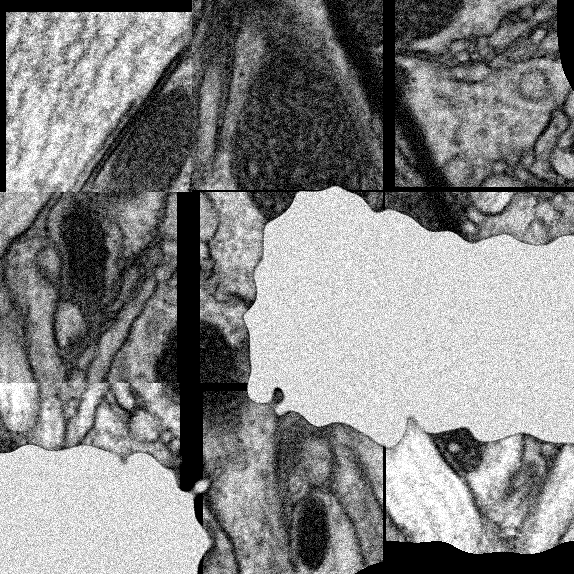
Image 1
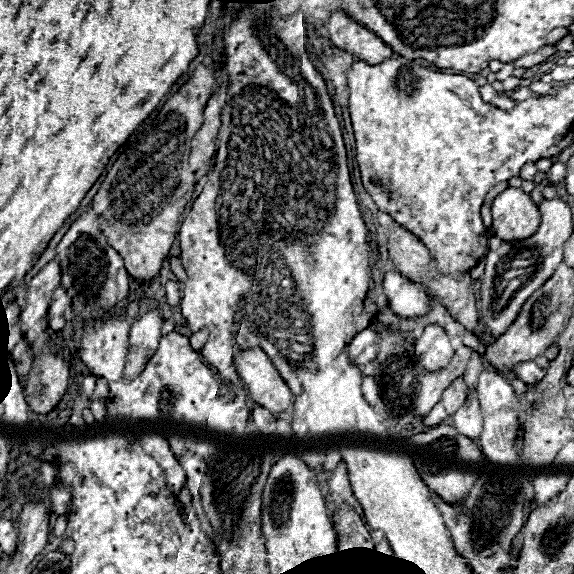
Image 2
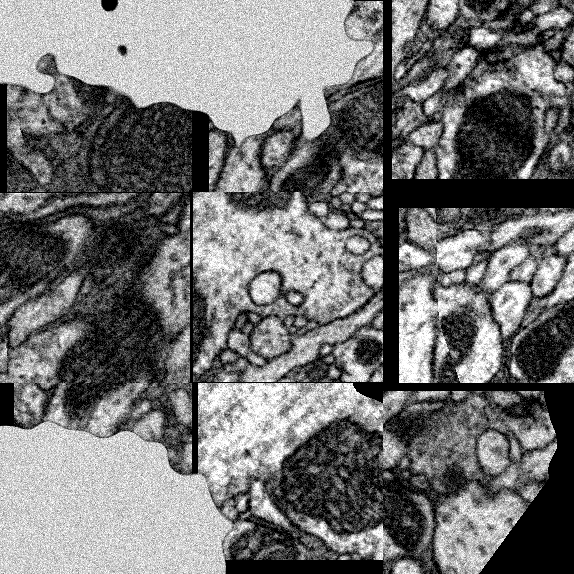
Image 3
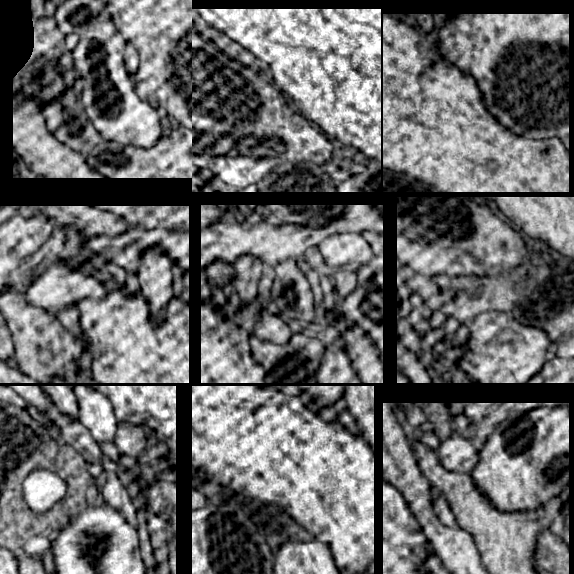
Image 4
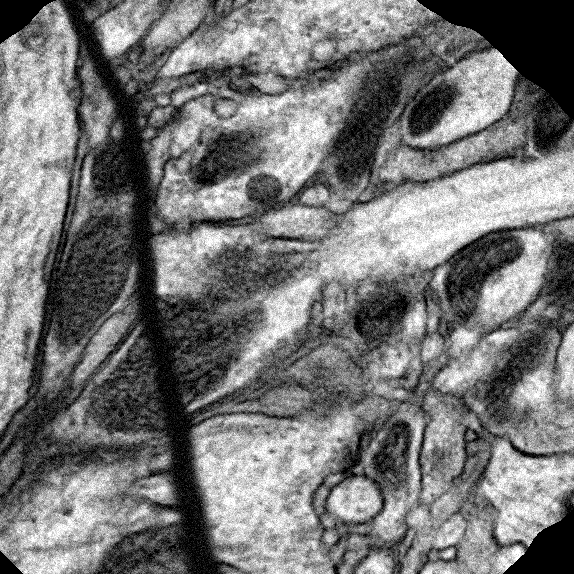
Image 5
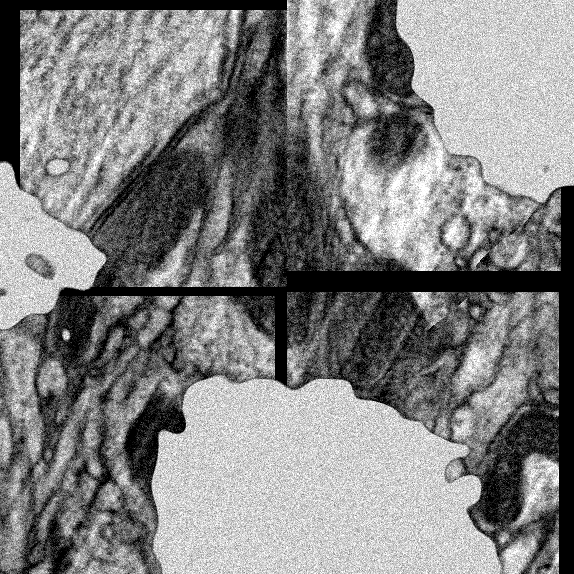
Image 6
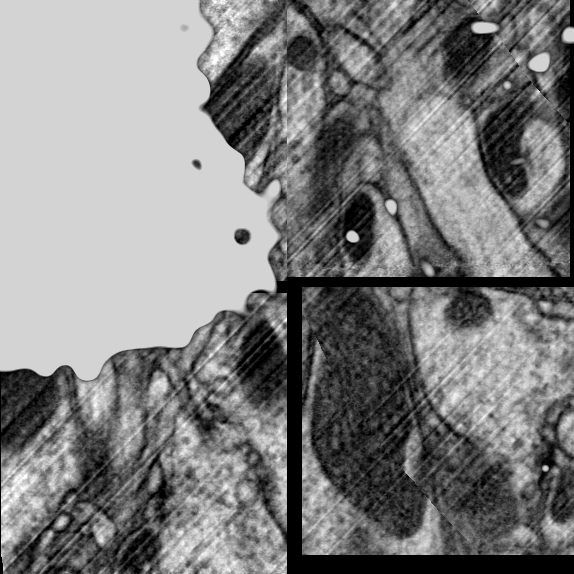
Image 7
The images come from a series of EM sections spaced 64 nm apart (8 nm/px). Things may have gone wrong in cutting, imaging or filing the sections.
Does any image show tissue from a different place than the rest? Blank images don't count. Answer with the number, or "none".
4

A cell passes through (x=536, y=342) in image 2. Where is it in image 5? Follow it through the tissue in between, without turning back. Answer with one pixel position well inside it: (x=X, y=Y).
(x=444, y=453)

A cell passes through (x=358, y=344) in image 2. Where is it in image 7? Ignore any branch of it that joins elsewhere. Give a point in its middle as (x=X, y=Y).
(x=422, y=32)

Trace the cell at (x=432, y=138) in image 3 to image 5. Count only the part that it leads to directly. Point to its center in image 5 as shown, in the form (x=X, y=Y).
(x=270, y=82)

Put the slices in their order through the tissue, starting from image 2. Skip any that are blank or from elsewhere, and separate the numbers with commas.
2, 5, 7, 1, 6, 3

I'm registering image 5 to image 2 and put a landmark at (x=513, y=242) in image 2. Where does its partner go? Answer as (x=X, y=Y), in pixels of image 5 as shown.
(x=372, y=484)

